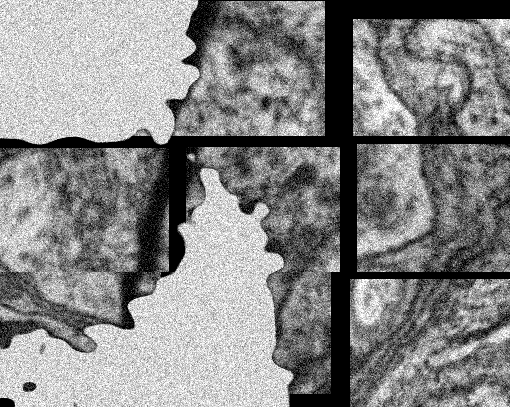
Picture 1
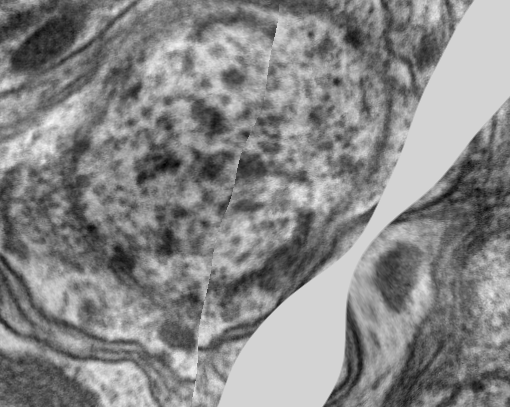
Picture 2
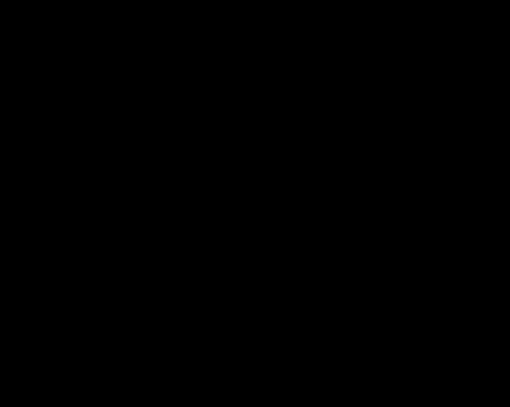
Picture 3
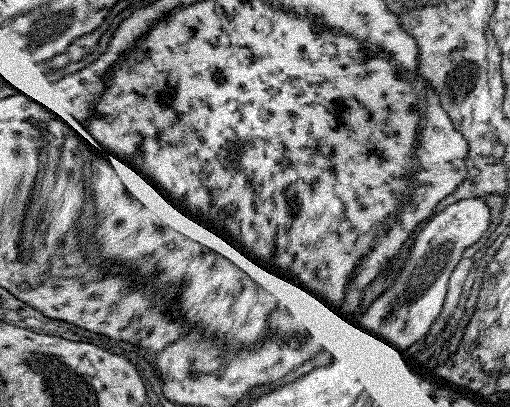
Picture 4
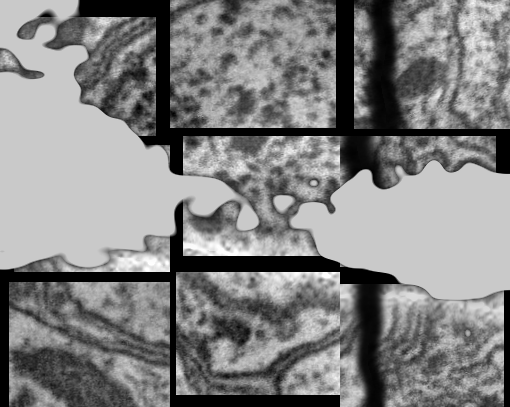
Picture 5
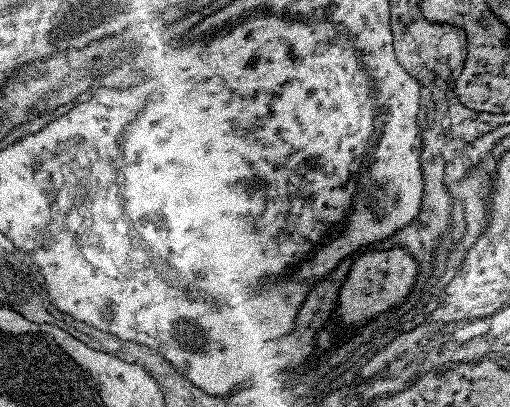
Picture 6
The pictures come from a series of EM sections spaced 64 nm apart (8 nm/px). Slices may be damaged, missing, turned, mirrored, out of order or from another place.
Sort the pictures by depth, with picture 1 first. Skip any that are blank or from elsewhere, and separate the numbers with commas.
1, 6, 2, 5, 4

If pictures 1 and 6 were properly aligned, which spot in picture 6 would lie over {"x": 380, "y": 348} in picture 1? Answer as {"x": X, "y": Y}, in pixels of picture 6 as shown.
{"x": 375, "y": 323}

